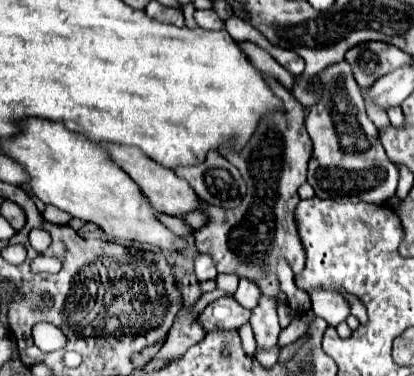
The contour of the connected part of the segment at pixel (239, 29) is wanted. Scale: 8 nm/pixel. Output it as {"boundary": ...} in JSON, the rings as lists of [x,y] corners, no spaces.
{"boundary":[[[230,16],[224,24],[226,24],[226,30],[230,32],[230,36],[232,36],[236,42],[246,42],[246,40],[250,40],[250,42],[258,44],[258,30],[254,30],[248,22],[240,20],[238,16]]]}

